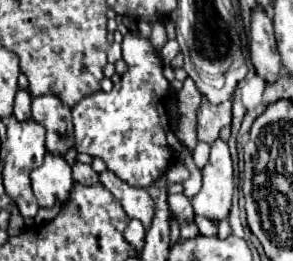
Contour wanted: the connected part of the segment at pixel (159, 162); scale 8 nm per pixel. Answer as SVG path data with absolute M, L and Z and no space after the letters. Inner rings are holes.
M131 28L123 36L121 48L129 70L117 84L113 84L113 90L87 94L71 110L75 148L77 152L103 158L107 170L119 174L129 186L147 188L173 162L173 152L167 144L167 128L171 128L173 120L179 120L175 114L177 94L163 76L163 60L159 52L137 28Z

